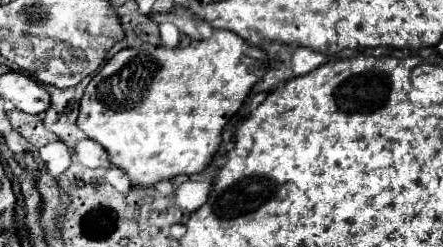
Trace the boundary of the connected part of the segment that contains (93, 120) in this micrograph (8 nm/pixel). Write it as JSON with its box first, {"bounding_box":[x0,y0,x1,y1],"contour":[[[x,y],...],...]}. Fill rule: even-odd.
{"bounding_box":[78,29,266,187],"contour":[[[214,29],[212,37],[210,39],[204,39],[204,41],[198,41],[194,45],[186,45],[186,47],[164,47],[164,45],[152,45],[152,43],[142,43],[140,47],[132,47],[132,49],[122,49],[120,53],[116,53],[94,77],[92,81],[88,83],[86,91],[84,91],[84,97],[82,97],[82,103],[80,103],[80,117],[78,117],[78,127],[90,137],[94,139],[96,143],[100,143],[108,155],[110,155],[110,161],[112,165],[120,167],[126,171],[126,175],[134,181],[136,187],[150,187],[158,181],[164,181],[164,179],[174,179],[178,175],[194,175],[194,173],[200,173],[204,171],[214,153],[218,151],[220,143],[222,143],[222,131],[228,123],[228,119],[232,115],[236,115],[236,111],[240,109],[240,105],[244,103],[246,95],[250,93],[252,85],[264,77],[264,59],[266,59],[266,51],[258,49],[258,47],[252,47],[246,39],[230,33],[230,31],[224,31],[224,29]]]}

